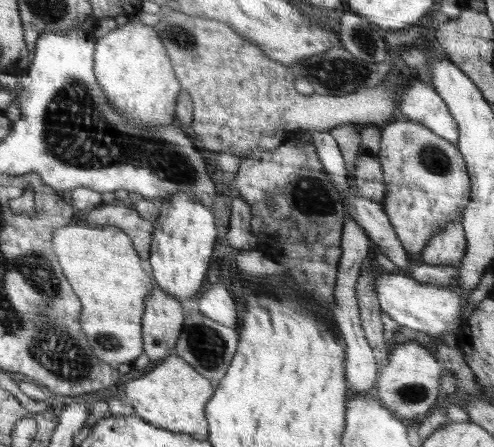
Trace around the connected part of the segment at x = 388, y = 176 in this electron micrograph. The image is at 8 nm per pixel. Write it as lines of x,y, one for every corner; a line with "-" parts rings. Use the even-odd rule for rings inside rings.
395,119
381,131
380,150
374,156
384,169
386,194
381,205
391,220
398,240
411,261
419,259
422,250
438,230
444,230
451,220
460,220
471,201
471,180
457,145
438,136
423,124

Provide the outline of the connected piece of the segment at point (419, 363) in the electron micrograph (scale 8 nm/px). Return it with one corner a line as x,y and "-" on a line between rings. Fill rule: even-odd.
399,341
387,362
380,366
378,376
379,402
396,416
413,419
435,407
434,400
440,394
440,362
416,341

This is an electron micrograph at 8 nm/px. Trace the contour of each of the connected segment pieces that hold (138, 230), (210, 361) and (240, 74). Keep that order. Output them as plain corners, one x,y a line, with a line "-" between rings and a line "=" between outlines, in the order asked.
117,201
100,204
88,214
90,226
117,226
134,240
134,248
139,257
148,260
151,256
153,222
141,216
128,202
=
192,305
187,308
174,352
183,358
208,380
219,382
224,378
231,360
237,351
239,336
237,329
228,328
196,310
=
172,12
168,16
163,16
162,20
156,26
153,26
160,38
162,46
167,50
170,57
176,78
179,80
182,89
186,89
192,97
192,122
186,128
189,134
195,140
202,140
206,150
221,153
222,151
236,150
240,152
242,157
248,156
252,152
259,150
273,151
284,142
289,142
296,132
303,132
308,130
329,131
331,128
338,125
345,125
348,123
376,123
383,124
385,121
390,120
396,114
398,103
396,103
392,88
384,86
382,83
370,88
361,88
352,94
345,94
344,96
324,96
314,93
312,96
300,94
295,89
296,74
291,67
280,64
278,61
268,58
258,46
246,41
243,37
238,36
230,26
226,26
224,22
216,22
216,20
206,20
204,17
193,17
183,14
182,12

